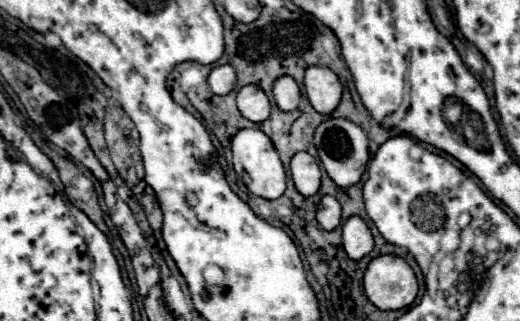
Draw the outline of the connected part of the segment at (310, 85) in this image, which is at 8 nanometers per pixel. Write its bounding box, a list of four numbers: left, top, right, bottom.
[303,66,343,114]

